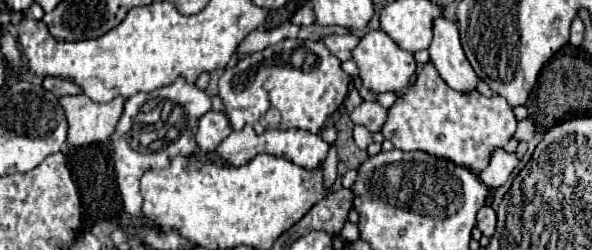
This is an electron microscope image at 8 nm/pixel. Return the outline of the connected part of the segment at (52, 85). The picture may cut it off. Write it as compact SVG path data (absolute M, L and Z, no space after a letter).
M46 77L44 83L42 83L42 87L48 89L48 91L52 91L56 97L82 93L82 89L78 89L78 85L74 85L72 81L62 81L62 79L56 79L56 77Z

